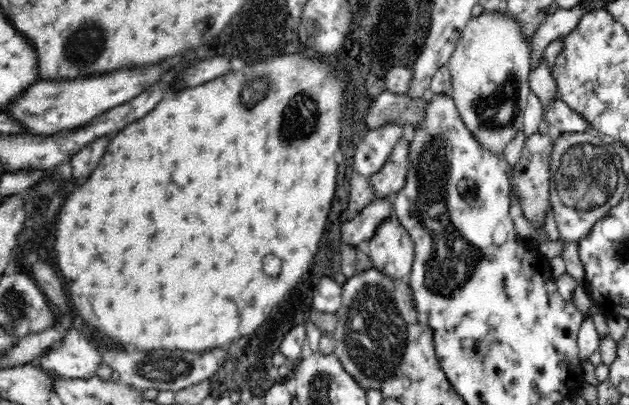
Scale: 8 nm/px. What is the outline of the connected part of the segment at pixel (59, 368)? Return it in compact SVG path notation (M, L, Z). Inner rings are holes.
M70 329L59 346L38 357L33 364L41 364L60 377L90 380L104 362L101 351L92 341L86 340L78 330Z

